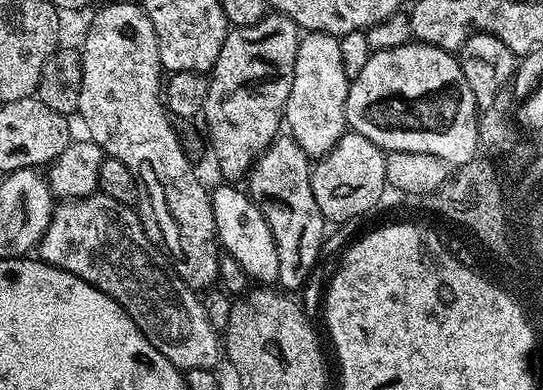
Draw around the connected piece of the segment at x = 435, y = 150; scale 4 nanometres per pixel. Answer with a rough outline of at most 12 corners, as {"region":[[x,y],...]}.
{"region":[[412,40],[351,79],[346,120],[459,168],[478,107],[459,61]]}

